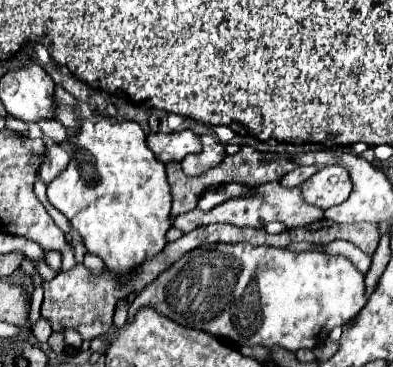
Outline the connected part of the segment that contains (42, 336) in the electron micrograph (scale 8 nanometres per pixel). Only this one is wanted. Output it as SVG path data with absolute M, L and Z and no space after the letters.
M41 318L41 320L31 328L31 332L35 334L35 338L37 338L39 344L45 344L45 342L49 340L49 336L51 336L51 326L47 324L47 320Z

